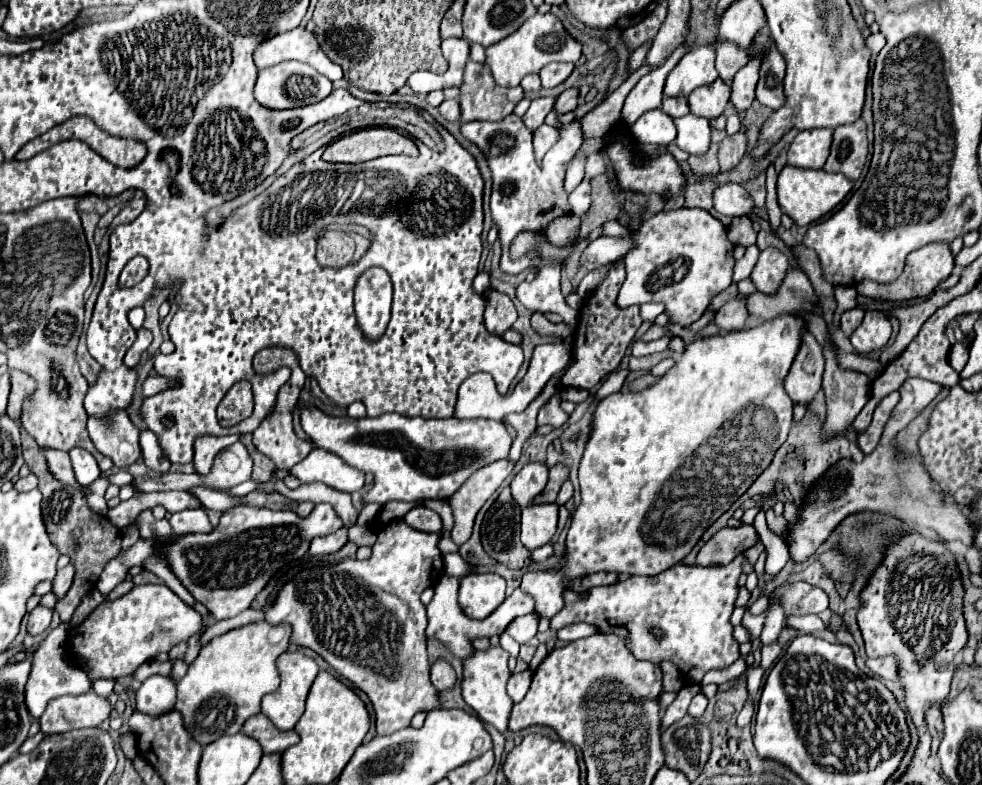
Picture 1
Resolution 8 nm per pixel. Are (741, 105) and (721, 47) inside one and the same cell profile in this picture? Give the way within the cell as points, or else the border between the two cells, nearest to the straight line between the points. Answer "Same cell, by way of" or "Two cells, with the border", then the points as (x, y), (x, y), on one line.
Two cells, with the border (731, 86), (733, 84), (733, 79), (736, 75), (736, 72), (742, 67), (743, 64)

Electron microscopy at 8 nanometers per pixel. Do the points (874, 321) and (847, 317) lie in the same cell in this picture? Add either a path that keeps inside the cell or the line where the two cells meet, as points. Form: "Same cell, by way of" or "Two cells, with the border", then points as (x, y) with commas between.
Two cells, with the border (849, 337), (856, 331), (856, 328), (859, 328), (860, 324), (862, 324), (865, 316), (865, 311)

